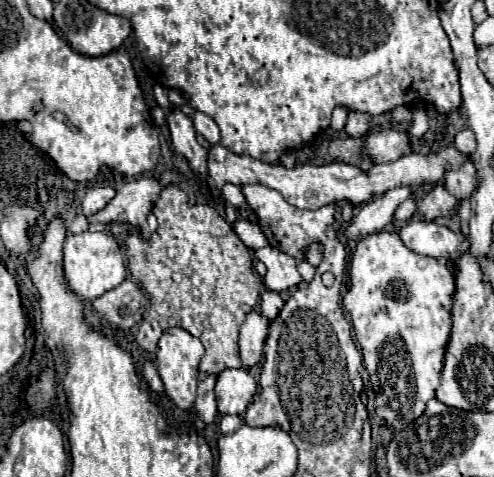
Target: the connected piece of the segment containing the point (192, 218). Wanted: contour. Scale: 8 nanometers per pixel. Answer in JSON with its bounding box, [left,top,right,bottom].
[126,185,264,375]

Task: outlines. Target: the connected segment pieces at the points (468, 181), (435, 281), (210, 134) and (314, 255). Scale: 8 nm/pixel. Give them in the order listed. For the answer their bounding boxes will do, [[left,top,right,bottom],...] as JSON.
[[444,159,478,234],[344,231,454,429],[192,111,220,145],[304,243,324,267]]

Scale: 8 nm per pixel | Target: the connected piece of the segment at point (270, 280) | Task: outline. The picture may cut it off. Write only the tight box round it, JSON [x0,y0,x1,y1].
[254,245,300,291]

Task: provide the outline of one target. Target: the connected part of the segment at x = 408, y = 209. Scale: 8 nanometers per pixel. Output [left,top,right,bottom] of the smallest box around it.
[394,193,416,221]

